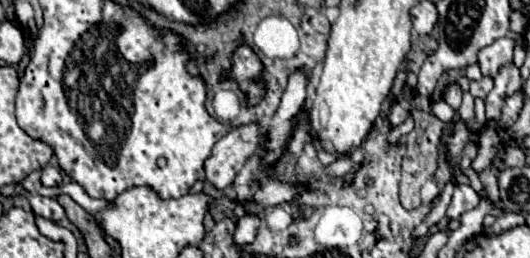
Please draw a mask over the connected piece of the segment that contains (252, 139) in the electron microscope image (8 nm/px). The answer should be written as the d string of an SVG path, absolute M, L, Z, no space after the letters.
M247 124L233 128L223 136L211 150L205 160L205 180L211 182L217 190L227 188L247 158L255 152L259 144L257 124Z

